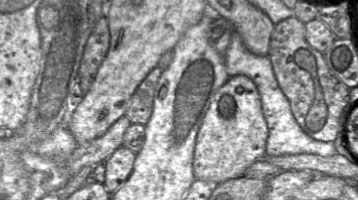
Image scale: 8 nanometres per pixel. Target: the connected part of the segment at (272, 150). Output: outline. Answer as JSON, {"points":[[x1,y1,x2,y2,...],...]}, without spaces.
{"points":[[237,31,232,32,230,45,225,53,225,65,230,77,245,75,254,82,258,89,263,115,268,126,267,156,315,154,329,157,337,154,334,142,317,141,302,130,292,113,289,100,277,82,271,60,267,55,258,56,250,52]]}

